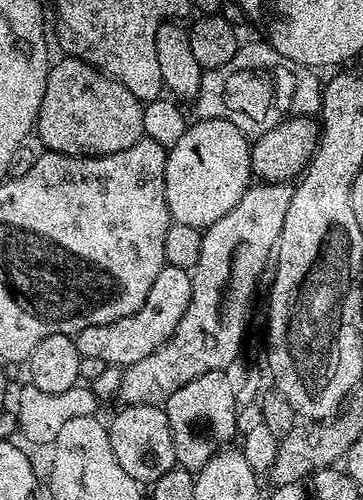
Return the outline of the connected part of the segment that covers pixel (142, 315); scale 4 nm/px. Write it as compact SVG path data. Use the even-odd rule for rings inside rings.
M169 265L156 273L156 282L144 301L144 305L128 317L120 317L120 321L112 321L108 325L92 325L88 329L73 336L74 344L83 359L96 357L104 361L108 367L123 369L136 365L136 361L144 361L144 357L152 357L160 345L164 345L176 333L176 325L184 317L184 309L192 301L191 272L176 269Z

